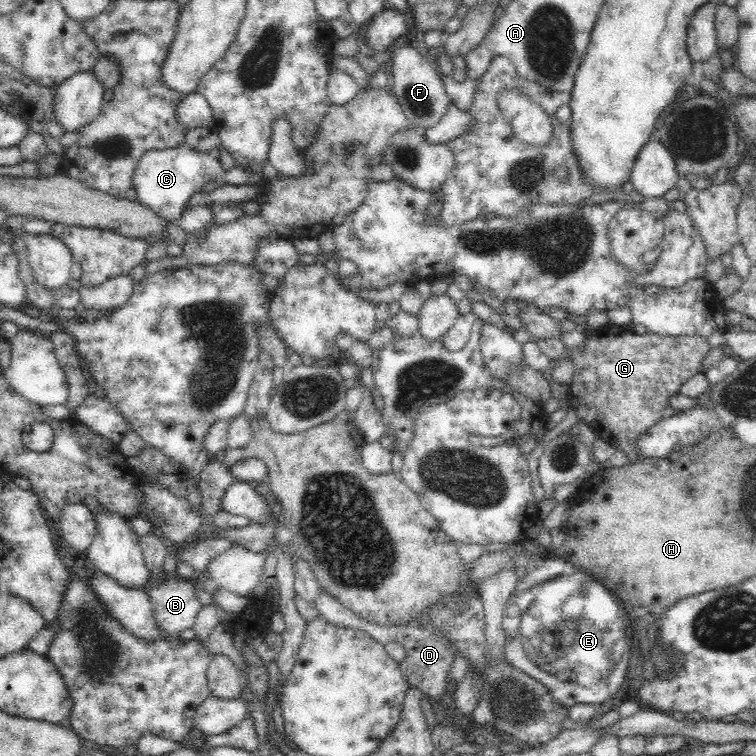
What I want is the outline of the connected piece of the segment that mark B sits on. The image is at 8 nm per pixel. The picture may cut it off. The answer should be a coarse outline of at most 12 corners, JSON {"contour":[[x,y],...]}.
{"contour":[[172,575],[148,590],[162,635],[177,639],[202,606],[198,580]]}

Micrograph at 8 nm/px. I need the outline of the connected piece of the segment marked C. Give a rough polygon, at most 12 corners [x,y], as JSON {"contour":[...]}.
{"contour":[[182,144],[140,158],[140,204],[178,222],[186,202],[217,186],[262,183],[260,172]]}

